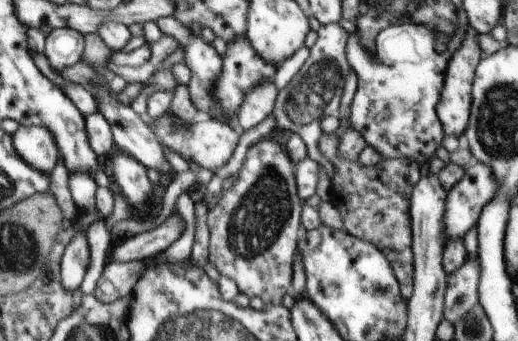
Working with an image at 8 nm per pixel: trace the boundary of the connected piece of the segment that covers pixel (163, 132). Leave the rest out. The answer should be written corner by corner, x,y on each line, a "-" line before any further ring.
171,112
163,114
160,118
150,119
144,116
146,126
155,134
162,146
179,154
185,161
195,162
204,169
216,172
232,158
240,140
240,131
231,129
229,124
213,119
207,122
192,122
188,124

